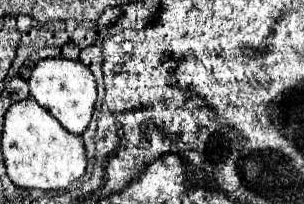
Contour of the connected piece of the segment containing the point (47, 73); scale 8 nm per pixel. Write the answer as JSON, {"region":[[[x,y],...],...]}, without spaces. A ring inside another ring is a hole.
{"region":[[[46,58],[36,64],[32,76],[28,80],[32,98],[46,108],[68,132],[82,134],[94,112],[96,104],[96,80],[94,74],[84,66],[80,60],[66,60],[66,58]]]}

